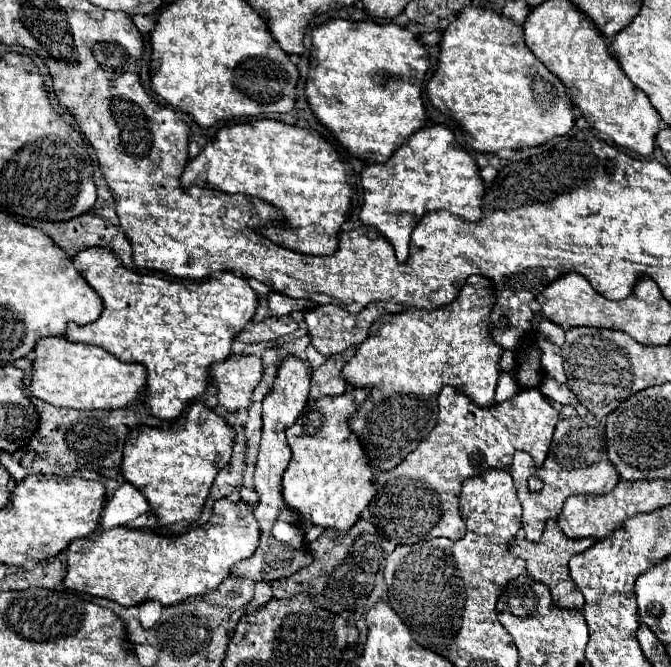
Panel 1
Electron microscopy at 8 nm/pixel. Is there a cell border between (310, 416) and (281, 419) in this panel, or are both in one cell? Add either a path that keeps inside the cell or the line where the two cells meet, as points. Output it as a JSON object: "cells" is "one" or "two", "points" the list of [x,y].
{"cells":"two","points":[[284,499],[282,494],[283,475],[286,473],[292,459],[292,451],[285,431],[286,428],[296,423],[300,412],[302,412],[309,399]]}

